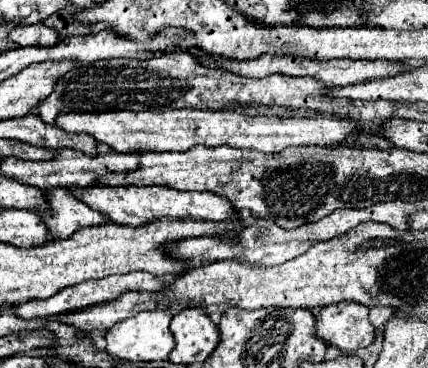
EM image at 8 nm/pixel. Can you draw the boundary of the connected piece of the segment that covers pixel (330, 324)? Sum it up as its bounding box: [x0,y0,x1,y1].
[316,302,376,352]

